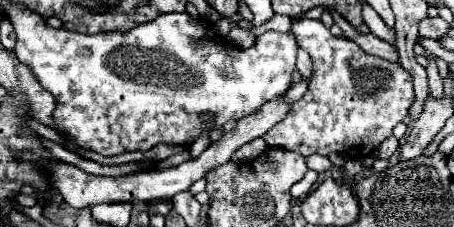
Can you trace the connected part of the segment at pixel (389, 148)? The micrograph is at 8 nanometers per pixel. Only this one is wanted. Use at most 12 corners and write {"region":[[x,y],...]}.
{"region":[[395,137],[375,149],[377,159],[391,159],[399,141]]}

